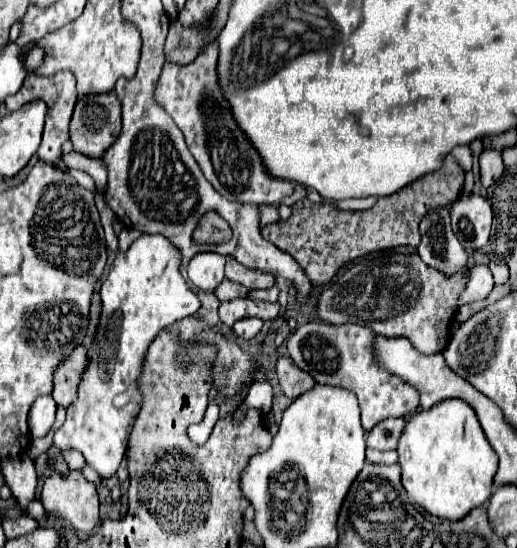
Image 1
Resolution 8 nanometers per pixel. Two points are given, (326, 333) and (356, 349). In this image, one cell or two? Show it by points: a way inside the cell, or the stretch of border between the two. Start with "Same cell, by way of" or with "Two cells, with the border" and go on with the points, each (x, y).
Same cell, by way of (341, 344)

